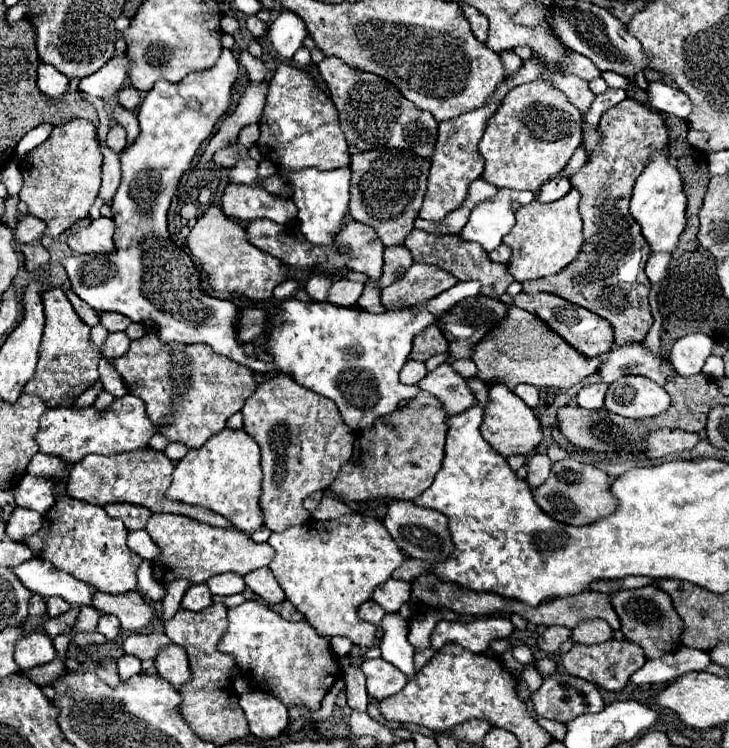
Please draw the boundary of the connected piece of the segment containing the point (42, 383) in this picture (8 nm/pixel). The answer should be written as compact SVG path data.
M51 287L43 293L45 307L45 331L39 347L39 363L35 377L25 385L25 393L37 395L43 399L47 407L67 407L71 405L83 391L87 391L93 383L99 381L97 363L99 351L89 339L89 325L85 325L69 303L67 295L61 287Z

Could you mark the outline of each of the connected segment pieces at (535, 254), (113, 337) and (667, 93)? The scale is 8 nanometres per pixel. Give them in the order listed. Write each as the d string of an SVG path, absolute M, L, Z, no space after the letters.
M573 187L565 197L553 203L541 203L533 199L527 205L521 205L515 211L515 227L503 237L503 243L511 247L513 255L509 259L509 273L517 281L539 279L547 275L555 275L563 267L567 267L579 255L583 247L583 221L577 211L579 207L579 191Z
M123 331L109 333L109 337L107 337L105 345L103 345L103 355L105 355L109 361L113 361L113 359L117 359L117 357L121 357L121 355L127 353L129 343L131 343L131 341L129 341L129 337L127 337Z
M663 81L647 83L647 101L653 109L675 115L685 121L691 113L691 101L687 99L687 95L681 89L675 89L673 85L667 85Z

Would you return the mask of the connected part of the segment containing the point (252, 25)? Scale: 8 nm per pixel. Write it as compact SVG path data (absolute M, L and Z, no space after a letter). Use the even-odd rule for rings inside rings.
M247 15L247 17L245 17L245 25L247 25L247 29L249 29L255 37L261 37L261 35L267 33L267 25L265 25L261 19L257 19L257 15Z

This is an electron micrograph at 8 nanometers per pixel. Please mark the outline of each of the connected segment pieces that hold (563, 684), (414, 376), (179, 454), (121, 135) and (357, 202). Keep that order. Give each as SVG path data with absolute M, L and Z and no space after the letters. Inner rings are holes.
M553 673L531 695L537 715L559 723L569 723L583 713L603 711L603 699L597 687L585 679Z
M409 359L409 361L405 363L405 367L401 369L399 379L401 379L401 383L405 383L405 385L417 385L417 383L419 383L419 381L421 381L425 375L427 375L425 363Z
M169 443L169 447L165 449L165 455L171 459L171 461L179 461L183 459L187 453L187 447L183 443Z
M121 125L111 127L111 131L107 133L107 139L105 139L105 145L109 149L113 149L115 153L121 153L125 149L125 145L127 145L127 141L125 141L125 129Z
M371 149L351 155L351 201L349 213L355 221L369 225L385 247L403 245L423 203L431 163L405 149Z

